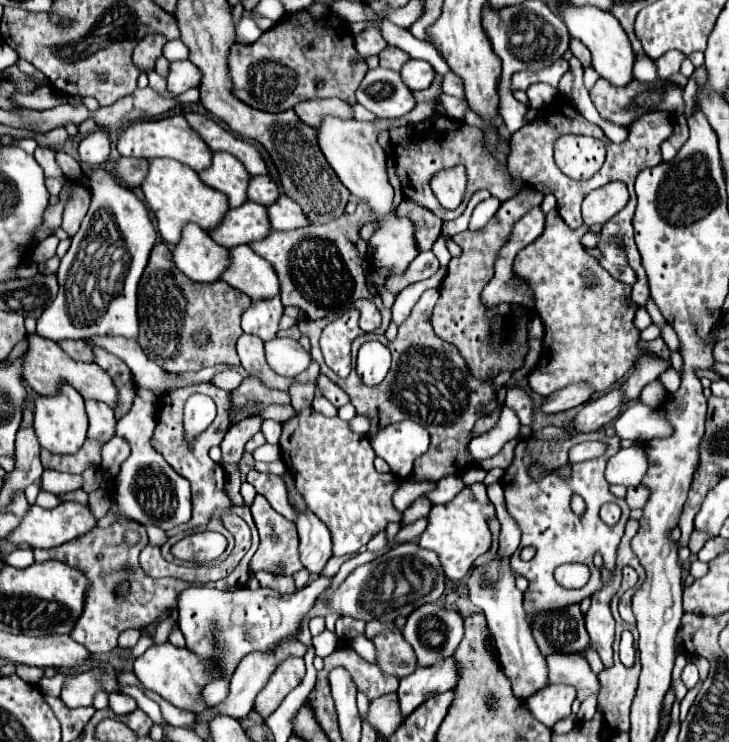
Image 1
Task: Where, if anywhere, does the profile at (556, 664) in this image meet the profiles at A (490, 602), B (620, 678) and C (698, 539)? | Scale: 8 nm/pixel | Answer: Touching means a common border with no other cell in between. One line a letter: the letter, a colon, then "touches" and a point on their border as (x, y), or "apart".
A: touches (547, 669)
B: touches (599, 684)
C: apart

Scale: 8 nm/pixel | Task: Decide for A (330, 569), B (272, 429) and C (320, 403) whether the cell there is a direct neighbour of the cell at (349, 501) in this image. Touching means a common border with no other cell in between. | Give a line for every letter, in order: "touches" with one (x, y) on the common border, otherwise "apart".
A: touches (340, 556)
B: touches (280, 433)
C: touches (322, 414)

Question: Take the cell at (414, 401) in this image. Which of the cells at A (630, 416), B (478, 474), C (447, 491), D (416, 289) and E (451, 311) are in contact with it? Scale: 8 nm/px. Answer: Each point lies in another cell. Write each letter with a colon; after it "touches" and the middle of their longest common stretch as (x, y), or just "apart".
A: apart
B: touches (468, 468)
C: touches (446, 476)
D: touches (418, 300)
E: touches (454, 344)

